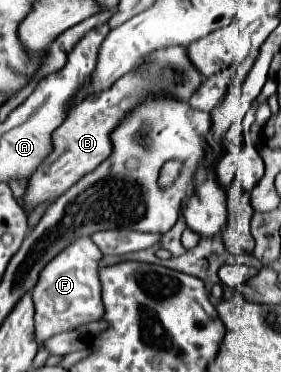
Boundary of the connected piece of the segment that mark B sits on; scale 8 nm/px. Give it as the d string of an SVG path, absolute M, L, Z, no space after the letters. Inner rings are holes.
M168 47L150 53L144 67L126 73L110 89L84 99L78 107L74 107L74 111L68 113L62 127L54 131L52 153L46 157L46 163L42 163L42 167L38 167L38 171L34 171L34 175L28 179L26 191L22 195L22 209L30 213L34 207L46 203L48 199L60 197L82 175L94 171L94 167L98 167L98 163L102 163L102 159L106 159L112 151L110 133L124 119L124 115L138 105L138 101L146 99L152 93L168 93L172 97L188 101L190 95L200 87L200 83L202 75L186 57L186 47Z

